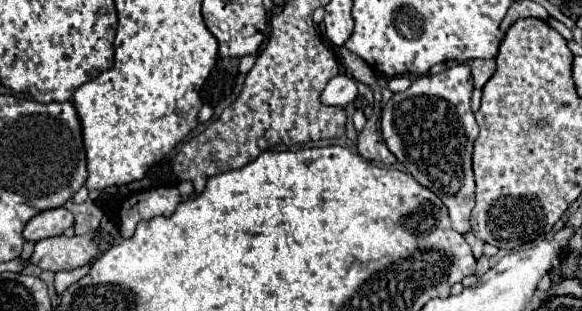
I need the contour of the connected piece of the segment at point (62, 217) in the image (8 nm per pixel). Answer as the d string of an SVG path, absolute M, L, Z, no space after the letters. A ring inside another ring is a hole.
M64 207L42 211L28 221L28 225L24 229L24 241L36 243L46 237L58 237L64 233L64 229L68 229L72 225L74 225L74 217Z

